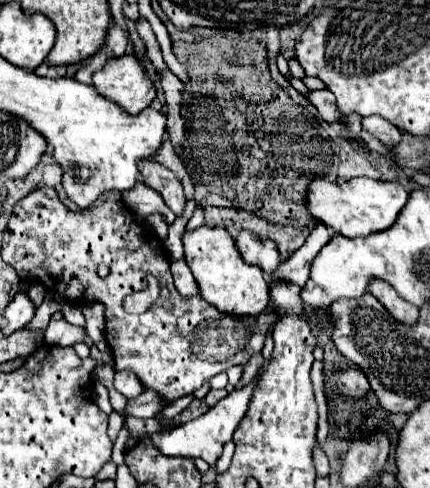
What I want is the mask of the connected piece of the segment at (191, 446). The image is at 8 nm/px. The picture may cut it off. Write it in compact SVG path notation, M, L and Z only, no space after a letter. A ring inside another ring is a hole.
M263 369L257 371L257 377L243 385L243 387L237 387L235 391L231 391L225 399L221 399L215 407L211 407L207 413L203 413L199 419L193 419L193 421L187 421L175 429L169 429L169 431L161 431L161 433L151 433L151 435L137 435L133 437L135 443L143 441L143 439L151 439L151 443L163 453L163 455L169 455L169 457L201 457L203 461L207 461L211 467L217 463L217 459L221 457L221 451L223 451L223 445L227 441L231 441L233 437L233 431L237 429L237 425L241 423L241 419L245 417L247 413L247 407L249 407L249 401L253 397L253 387L257 385L257 379L261 375Z

